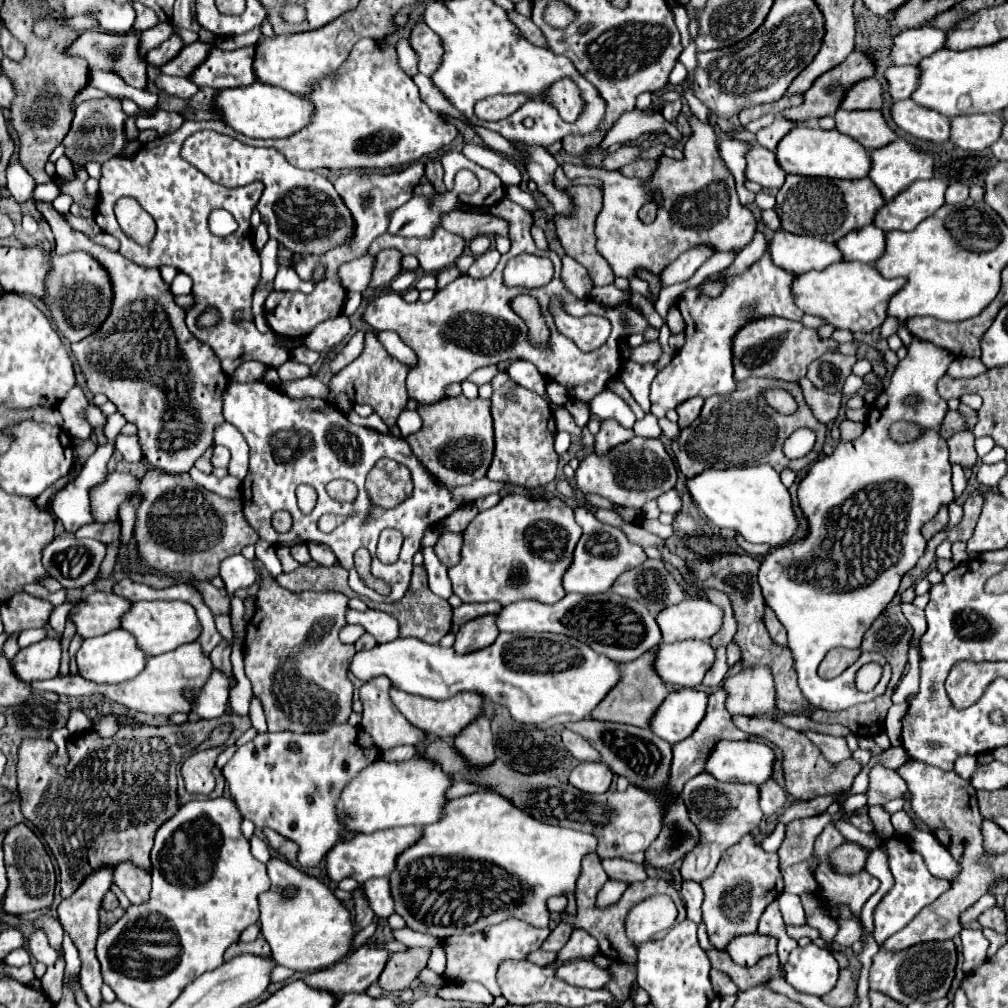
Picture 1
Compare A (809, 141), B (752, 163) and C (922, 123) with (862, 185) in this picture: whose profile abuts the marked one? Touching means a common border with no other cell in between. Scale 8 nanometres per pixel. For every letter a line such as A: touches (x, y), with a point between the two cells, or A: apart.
A: touches (826, 177)
B: touches (781, 184)
C: apart

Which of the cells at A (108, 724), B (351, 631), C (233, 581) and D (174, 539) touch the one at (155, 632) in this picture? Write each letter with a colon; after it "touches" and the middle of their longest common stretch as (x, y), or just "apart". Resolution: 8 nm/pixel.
A: apart
B: apart
C: apart
D: apart

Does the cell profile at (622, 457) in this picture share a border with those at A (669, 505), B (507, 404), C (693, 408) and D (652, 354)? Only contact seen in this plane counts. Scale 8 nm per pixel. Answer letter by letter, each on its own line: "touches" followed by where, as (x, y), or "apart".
A: touches (664, 493)
B: apart
C: apart
D: apart

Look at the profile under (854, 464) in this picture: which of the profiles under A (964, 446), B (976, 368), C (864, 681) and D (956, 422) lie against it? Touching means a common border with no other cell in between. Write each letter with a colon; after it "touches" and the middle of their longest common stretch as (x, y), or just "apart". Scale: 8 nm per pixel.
A: touches (948, 451)
B: touches (950, 365)
C: touches (875, 684)
D: touches (939, 426)

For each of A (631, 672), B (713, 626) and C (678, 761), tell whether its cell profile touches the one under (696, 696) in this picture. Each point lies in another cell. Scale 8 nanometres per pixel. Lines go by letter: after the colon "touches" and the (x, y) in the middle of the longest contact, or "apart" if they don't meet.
A: touches (656, 709)
B: apart
C: touches (697, 724)

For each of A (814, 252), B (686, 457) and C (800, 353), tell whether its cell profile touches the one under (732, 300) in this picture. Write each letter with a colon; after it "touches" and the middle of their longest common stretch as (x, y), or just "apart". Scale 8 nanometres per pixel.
A: touches (777, 266)
B: touches (723, 393)
C: touches (744, 325)

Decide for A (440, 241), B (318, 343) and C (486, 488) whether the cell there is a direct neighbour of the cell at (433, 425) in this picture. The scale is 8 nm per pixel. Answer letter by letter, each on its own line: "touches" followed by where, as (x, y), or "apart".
A: apart
B: apart
C: touches (467, 484)

